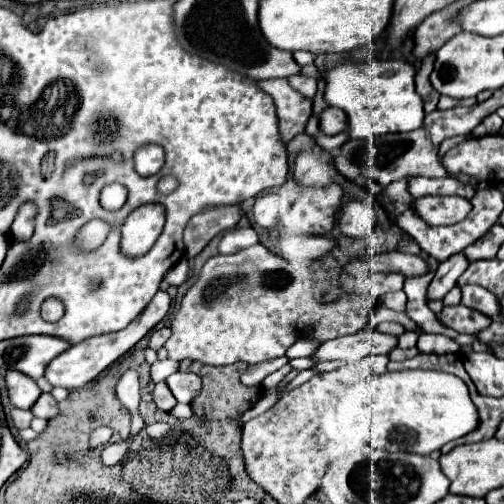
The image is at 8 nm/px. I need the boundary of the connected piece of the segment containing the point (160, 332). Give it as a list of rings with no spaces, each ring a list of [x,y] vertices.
[[[169,327],[155,329],[155,331],[153,331],[153,335],[151,335],[151,341],[149,341],[149,347],[153,347],[153,349],[163,347],[163,345],[165,345],[165,341],[169,339],[169,335],[171,335],[171,329],[169,329]]]

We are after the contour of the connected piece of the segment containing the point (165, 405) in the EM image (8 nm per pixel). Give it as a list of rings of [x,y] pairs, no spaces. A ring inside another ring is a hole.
[[[157,383],[157,385],[155,385],[155,391],[153,391],[153,397],[155,397],[155,405],[157,405],[161,411],[171,411],[171,409],[177,405],[177,401],[175,401],[173,393],[169,391],[167,383]]]

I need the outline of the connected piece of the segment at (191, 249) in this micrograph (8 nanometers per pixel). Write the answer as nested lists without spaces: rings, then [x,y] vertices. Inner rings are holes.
[[[239,205],[209,207],[191,217],[183,234],[186,259],[194,258],[219,233],[233,229],[241,219]]]

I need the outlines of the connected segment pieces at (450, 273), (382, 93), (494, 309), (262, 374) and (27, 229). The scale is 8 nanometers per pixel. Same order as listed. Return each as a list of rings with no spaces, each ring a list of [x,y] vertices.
[[[461,253],[449,257],[449,261],[441,261],[427,289],[427,301],[441,301],[457,285],[457,279],[467,267],[469,267],[469,261]]]
[[[385,59],[385,61],[371,61],[371,63],[343,63],[325,75],[327,81],[325,101],[347,113],[349,139],[367,139],[367,137],[387,135],[387,133],[407,133],[421,127],[421,121],[425,117],[423,101],[417,95],[413,83],[415,73],[417,73],[415,65],[401,59]]]
[[[459,285],[461,287],[461,303],[485,313],[491,319],[499,317],[499,303],[493,293],[487,289],[481,289],[479,285]]]
[[[279,357],[279,359],[261,361],[261,363],[257,363],[257,365],[249,365],[247,371],[241,375],[241,381],[243,381],[243,385],[247,385],[247,387],[259,387],[261,381],[263,381],[269,373],[281,369],[287,361],[289,361],[287,357]]]
[[[25,203],[25,205],[19,209],[19,213],[17,213],[17,217],[15,217],[13,225],[11,225],[11,237],[13,237],[15,241],[29,241],[29,239],[31,239],[35,213],[37,213],[37,209],[35,209],[35,205],[31,205],[31,203]]]

